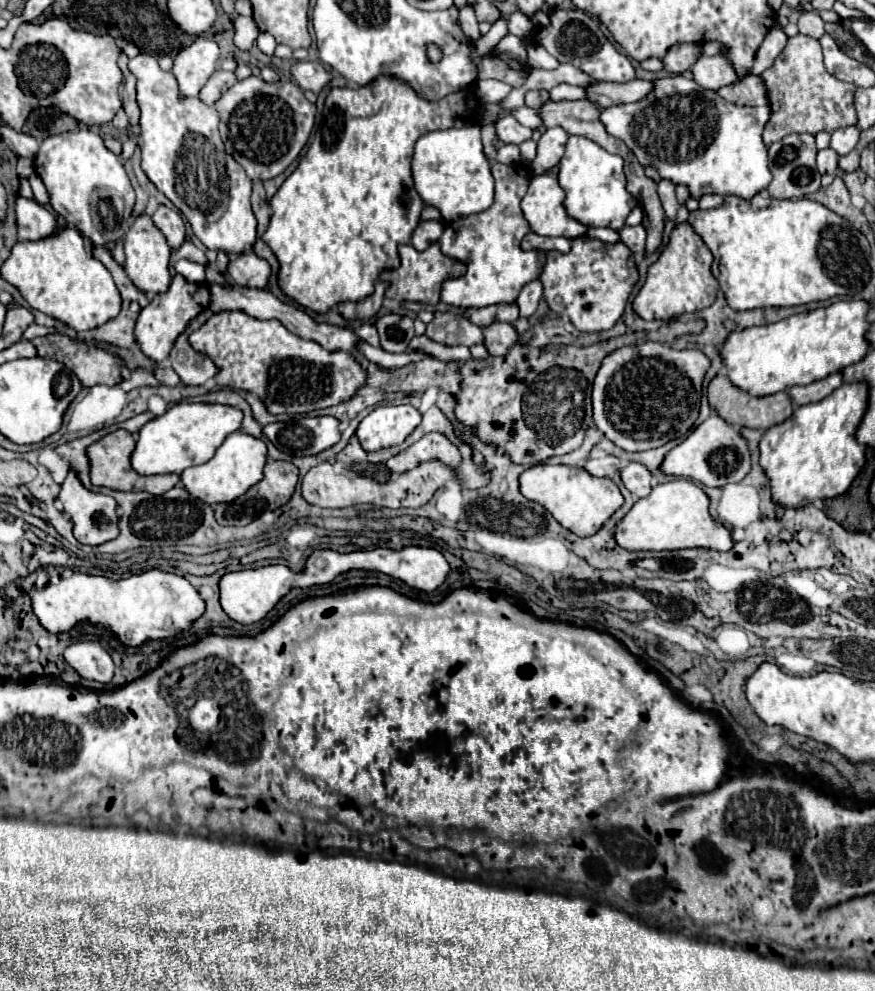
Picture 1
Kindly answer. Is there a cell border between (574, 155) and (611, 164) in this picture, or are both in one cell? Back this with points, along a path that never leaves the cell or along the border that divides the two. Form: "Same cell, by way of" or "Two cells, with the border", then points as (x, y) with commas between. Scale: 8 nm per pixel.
Same cell, by way of (602, 169)

